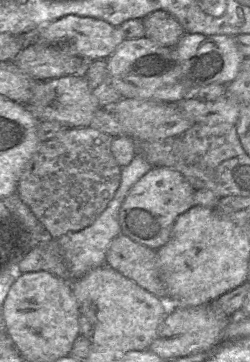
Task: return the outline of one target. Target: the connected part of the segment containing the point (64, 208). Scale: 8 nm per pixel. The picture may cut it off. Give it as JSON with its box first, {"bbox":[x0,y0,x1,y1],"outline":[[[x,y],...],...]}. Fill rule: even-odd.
{"bbox":[16,127,121,239],"outline":[[[91,127],[64,128],[52,139],[41,142],[23,170],[16,193],[53,239],[92,225],[114,197],[120,184],[121,167],[111,151],[112,138]]]}

